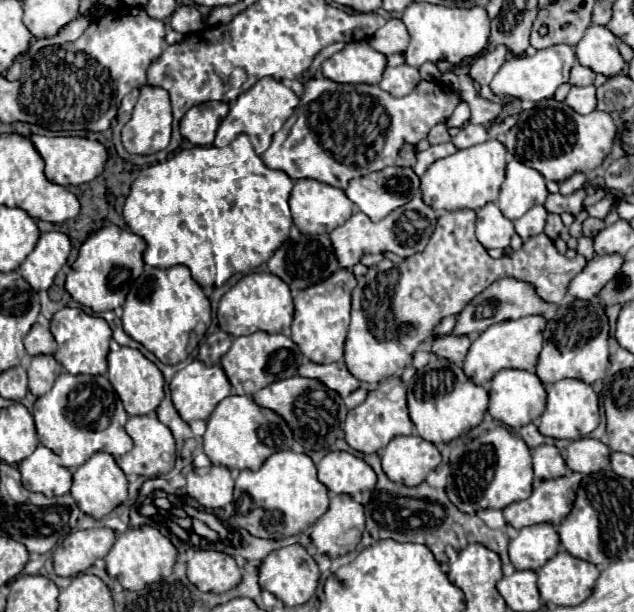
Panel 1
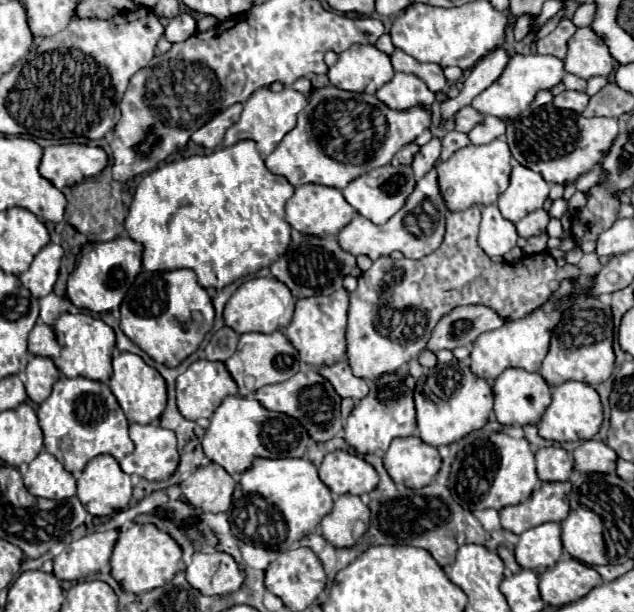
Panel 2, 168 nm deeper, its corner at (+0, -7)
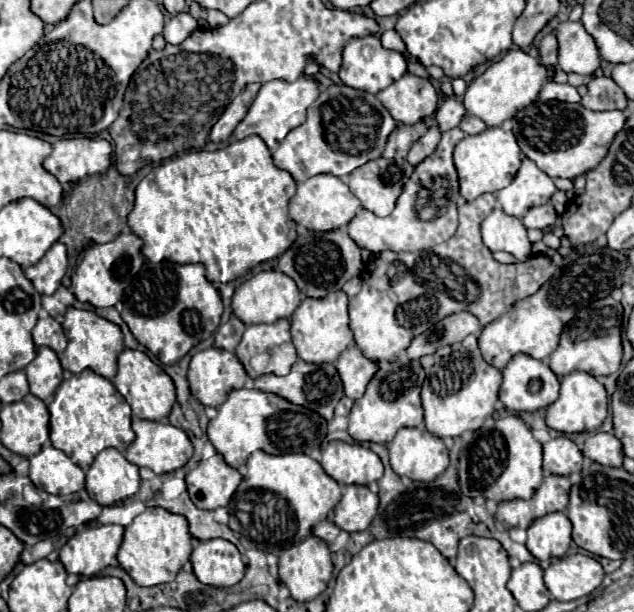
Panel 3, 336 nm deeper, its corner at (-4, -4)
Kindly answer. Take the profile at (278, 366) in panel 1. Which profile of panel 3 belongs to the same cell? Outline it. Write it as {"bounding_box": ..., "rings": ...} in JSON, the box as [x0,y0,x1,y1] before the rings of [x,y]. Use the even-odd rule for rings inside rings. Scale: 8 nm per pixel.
{"bounding_box":[236,318,298,378],"rings":[[[282,318],[276,320],[272,324],[252,324],[246,328],[242,342],[236,348],[236,356],[240,358],[240,362],[244,364],[244,368],[248,370],[248,374],[252,378],[256,378],[258,374],[254,372],[254,368],[250,366],[250,360],[256,354],[268,354],[268,366],[264,368],[266,372],[284,376],[290,372],[292,364],[298,360],[296,356],[296,348],[292,344],[290,338],[290,320]]]}

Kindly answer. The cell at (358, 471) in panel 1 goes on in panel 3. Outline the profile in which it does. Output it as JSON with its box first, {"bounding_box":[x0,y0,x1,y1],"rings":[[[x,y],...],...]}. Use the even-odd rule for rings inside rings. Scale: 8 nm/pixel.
{"bounding_box":[320,440,384,484],"rings":[[[338,440],[328,442],[320,464],[338,484],[370,484],[384,474],[378,454],[370,448]]]}

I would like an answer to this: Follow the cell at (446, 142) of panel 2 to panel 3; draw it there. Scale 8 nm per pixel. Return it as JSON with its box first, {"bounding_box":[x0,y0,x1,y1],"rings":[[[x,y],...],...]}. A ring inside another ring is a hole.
{"bounding_box":[348,128,466,254],"rings":[[[452,128],[442,134],[436,150],[424,158],[412,172],[410,180],[404,184],[402,194],[396,200],[396,208],[390,216],[380,218],[372,214],[370,210],[360,208],[358,214],[348,224],[348,234],[360,248],[378,254],[382,250],[392,252],[418,252],[424,248],[432,248],[440,242],[446,242],[454,236],[458,228],[458,212],[456,202],[460,198],[458,192],[458,174],[452,162],[452,150],[454,146],[464,138],[466,134],[460,132],[460,128]]]}

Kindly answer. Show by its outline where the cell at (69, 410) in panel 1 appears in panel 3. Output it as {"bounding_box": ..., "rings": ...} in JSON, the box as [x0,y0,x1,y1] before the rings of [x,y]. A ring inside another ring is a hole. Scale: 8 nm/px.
{"bounding_box":[48,370,134,472],"rings":[[[92,370],[68,376],[56,390],[54,400],[48,404],[50,410],[50,440],[52,446],[62,450],[72,462],[76,462],[84,472],[90,468],[94,456],[104,448],[116,448],[124,452],[134,440],[130,428],[130,408],[114,388],[110,380],[98,376]]]}

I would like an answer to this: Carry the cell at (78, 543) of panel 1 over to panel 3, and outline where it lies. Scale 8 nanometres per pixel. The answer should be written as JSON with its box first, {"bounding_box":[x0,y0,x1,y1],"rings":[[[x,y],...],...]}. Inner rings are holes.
{"bounding_box":[60,524,124,578],"rings":[[[118,524],[82,526],[60,548],[60,562],[64,564],[66,572],[90,578],[114,564],[122,536],[124,526]]]}

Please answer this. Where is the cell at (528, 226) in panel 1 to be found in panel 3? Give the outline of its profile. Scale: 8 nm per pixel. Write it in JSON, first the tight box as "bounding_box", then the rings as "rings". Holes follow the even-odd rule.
{"bounding_box":[522,204,558,230],"rings":[[[544,204],[544,206],[530,208],[526,212],[526,216],[522,218],[522,222],[524,222],[526,228],[540,228],[540,230],[544,230],[544,228],[548,228],[548,226],[552,226],[556,222],[556,216],[558,214],[552,208],[552,204]]]}

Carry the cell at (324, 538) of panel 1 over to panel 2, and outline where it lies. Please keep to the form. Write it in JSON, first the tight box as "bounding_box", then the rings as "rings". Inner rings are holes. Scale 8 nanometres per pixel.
{"bounding_box":[320,495,370,547],"rings":[[[340,495],[334,501],[334,509],[322,519],[320,531],[322,537],[334,547],[352,547],[356,545],[354,527],[358,523],[368,525],[370,511],[356,495]]]}

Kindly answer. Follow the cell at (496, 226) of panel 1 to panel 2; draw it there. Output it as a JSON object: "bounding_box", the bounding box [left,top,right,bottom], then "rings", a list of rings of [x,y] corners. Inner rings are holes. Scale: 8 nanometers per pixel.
{"bounding_box":[478,205,516,257],"rings":[[[496,205],[482,207],[482,221],[480,221],[480,235],[478,243],[488,257],[500,257],[512,247],[516,247],[516,227],[502,217]]]}

